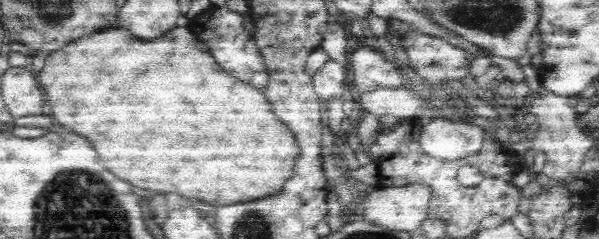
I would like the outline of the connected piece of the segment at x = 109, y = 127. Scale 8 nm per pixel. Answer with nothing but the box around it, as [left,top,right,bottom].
[35,25,297,207]

